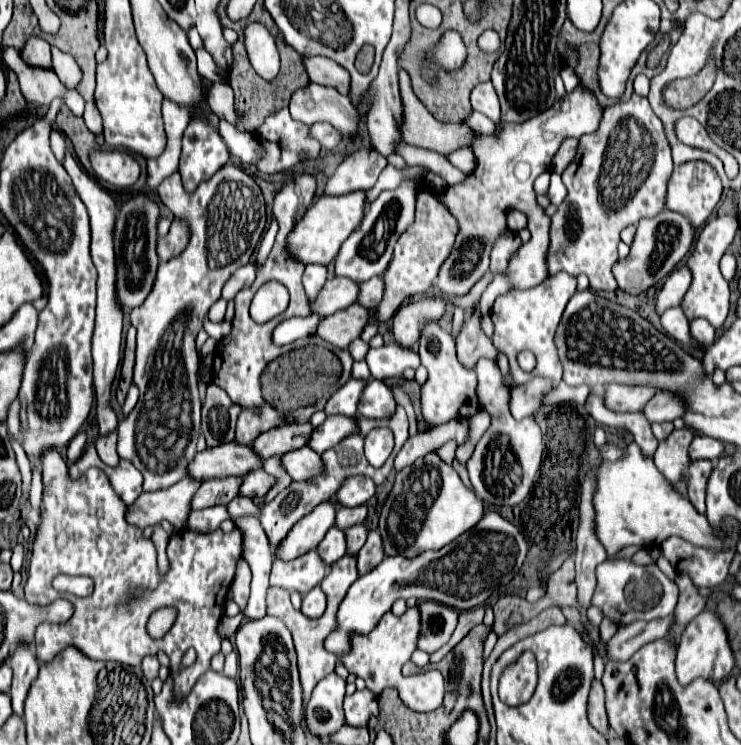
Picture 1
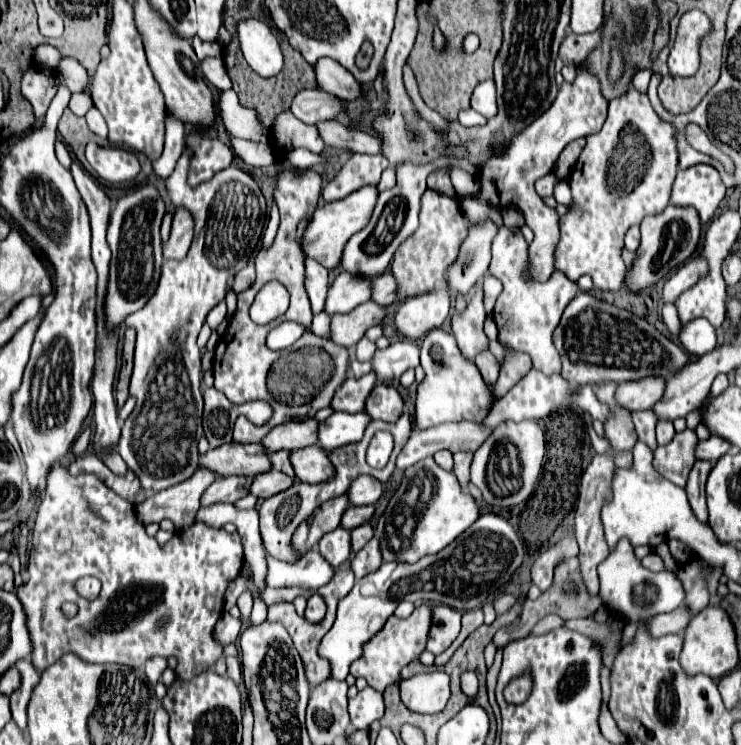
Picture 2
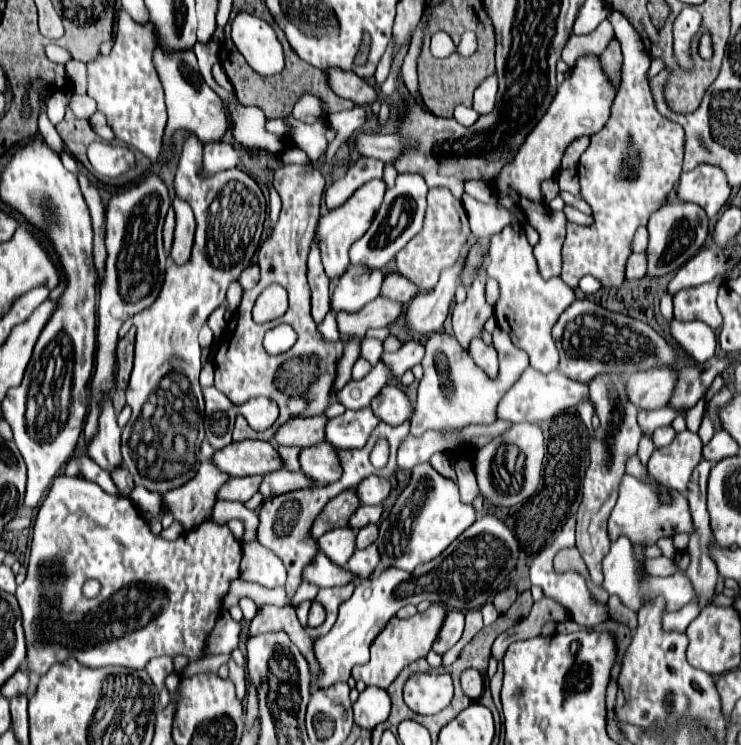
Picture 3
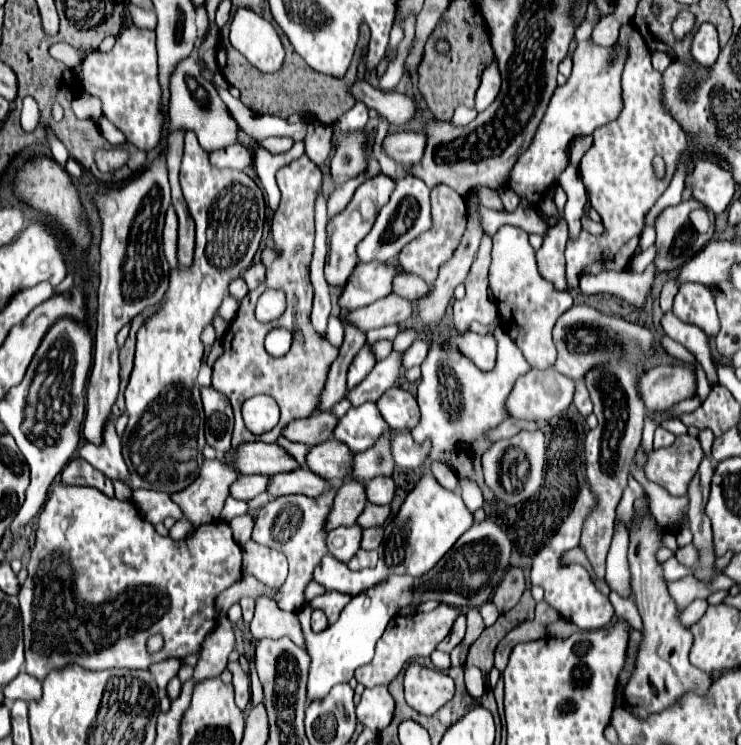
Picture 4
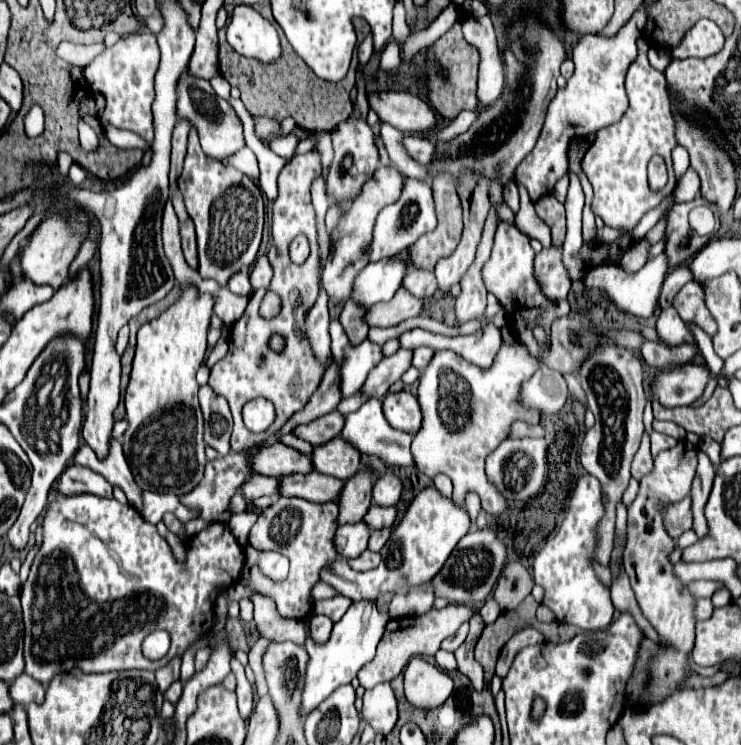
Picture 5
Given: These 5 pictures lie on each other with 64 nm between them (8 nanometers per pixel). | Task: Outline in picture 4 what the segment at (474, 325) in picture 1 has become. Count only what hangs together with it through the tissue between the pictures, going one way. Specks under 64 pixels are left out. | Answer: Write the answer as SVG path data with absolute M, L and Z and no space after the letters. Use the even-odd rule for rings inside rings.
M486 234L482 238L478 256L464 282L466 296L454 302L454 324L460 334L466 332L470 322L480 322L484 326L496 326L500 322L496 306L488 298L488 266L490 266L492 238Z

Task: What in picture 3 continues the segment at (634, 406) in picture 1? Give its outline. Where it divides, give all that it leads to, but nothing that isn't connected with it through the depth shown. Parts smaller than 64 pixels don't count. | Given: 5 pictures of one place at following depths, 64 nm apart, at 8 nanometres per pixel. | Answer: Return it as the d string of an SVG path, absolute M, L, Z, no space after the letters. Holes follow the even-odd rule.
M670 366L636 372L626 380L628 398L642 410L656 410L668 406L672 390L676 390L678 370Z

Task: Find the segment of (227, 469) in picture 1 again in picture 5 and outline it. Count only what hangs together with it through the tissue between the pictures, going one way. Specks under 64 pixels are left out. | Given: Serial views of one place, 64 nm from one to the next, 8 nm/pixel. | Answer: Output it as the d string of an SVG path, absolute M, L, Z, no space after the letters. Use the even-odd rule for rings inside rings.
M274 442L252 454L252 470L274 478L284 474L308 474L312 472L312 458L282 442Z

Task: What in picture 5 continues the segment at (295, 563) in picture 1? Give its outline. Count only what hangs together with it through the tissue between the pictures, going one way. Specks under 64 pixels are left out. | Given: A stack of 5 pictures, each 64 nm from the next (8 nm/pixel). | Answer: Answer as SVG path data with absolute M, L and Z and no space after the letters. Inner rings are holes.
M434 486L422 490L408 506L402 522L392 528L392 538L382 548L382 562L378 568L368 572L356 572L348 566L344 558L336 558L334 564L330 564L322 572L322 580L330 586L334 586L340 594L350 598L352 602L360 600L372 600L382 610L388 608L388 602L404 588L428 584L438 572L440 566L450 558L452 550L460 542L462 536L466 536L470 528L470 518L464 508L454 506L450 498L444 498ZM246 546L246 566L252 568L254 564L272 580L285 580L289 572L289 560L279 552L258 552Z

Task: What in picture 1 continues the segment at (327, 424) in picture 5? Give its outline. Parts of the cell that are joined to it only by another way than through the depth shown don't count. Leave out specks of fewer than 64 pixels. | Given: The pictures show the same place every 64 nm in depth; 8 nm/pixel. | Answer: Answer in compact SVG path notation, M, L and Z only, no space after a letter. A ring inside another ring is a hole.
M306 422L306 424L284 424L280 428L272 428L264 434L260 434L252 448L266 460L270 456L276 456L276 454L286 454L290 450L298 450L302 448L304 444L308 444L308 438L312 434L312 424Z

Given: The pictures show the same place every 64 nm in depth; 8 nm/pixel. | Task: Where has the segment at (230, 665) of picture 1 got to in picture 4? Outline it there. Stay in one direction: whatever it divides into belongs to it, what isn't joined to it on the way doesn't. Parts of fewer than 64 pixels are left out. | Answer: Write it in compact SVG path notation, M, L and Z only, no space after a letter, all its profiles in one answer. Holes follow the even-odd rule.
M240 664L236 666L228 666L228 670L234 674L234 690L236 690L236 706L240 710L246 710L246 706L250 704L250 678L246 676L246 672L240 668Z

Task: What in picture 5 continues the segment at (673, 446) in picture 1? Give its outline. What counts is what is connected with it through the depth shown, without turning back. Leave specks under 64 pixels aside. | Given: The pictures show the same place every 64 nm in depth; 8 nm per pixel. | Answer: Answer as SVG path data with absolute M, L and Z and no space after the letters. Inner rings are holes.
M680 440L672 450L664 450L654 458L654 472L640 480L640 490L634 502L628 506L628 528L626 528L626 548L624 548L624 566L630 576L632 590L636 594L638 606L654 630L670 640L676 650L666 650L652 662L652 682L648 686L646 704L652 706L662 702L672 694L680 682L686 678L688 662L686 654L694 646L694 628L696 628L696 596L688 594L688 584L684 584L674 574L674 564L670 562L672 550L678 546L676 540L668 534L664 526L664 508L680 502L690 494L690 484L696 474L696 446Z

